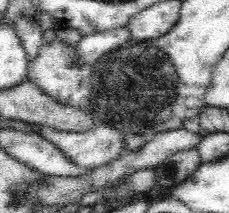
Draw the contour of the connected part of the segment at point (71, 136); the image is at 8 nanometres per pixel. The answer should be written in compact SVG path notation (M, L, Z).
M101 122L83 133L69 133L45 126L35 127L33 131L58 146L67 158L84 170L105 165L124 150L123 133Z

